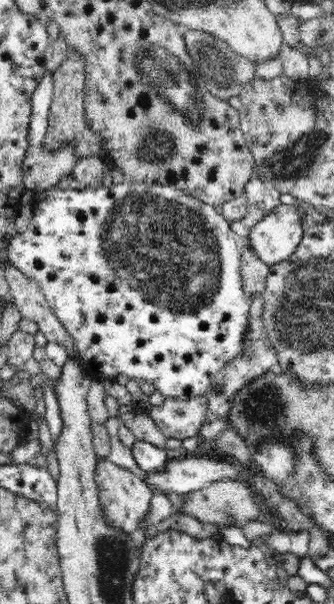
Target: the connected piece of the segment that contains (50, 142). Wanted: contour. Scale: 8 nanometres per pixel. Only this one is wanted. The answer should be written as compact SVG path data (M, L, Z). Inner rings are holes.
M70 49L67 58L59 68L56 68L52 77L52 100L48 112L48 128L42 144L43 150L53 152L53 150L70 146L75 157L101 157L101 136L91 132L91 129L88 128L87 117L85 117L84 96L86 92L82 58Z

